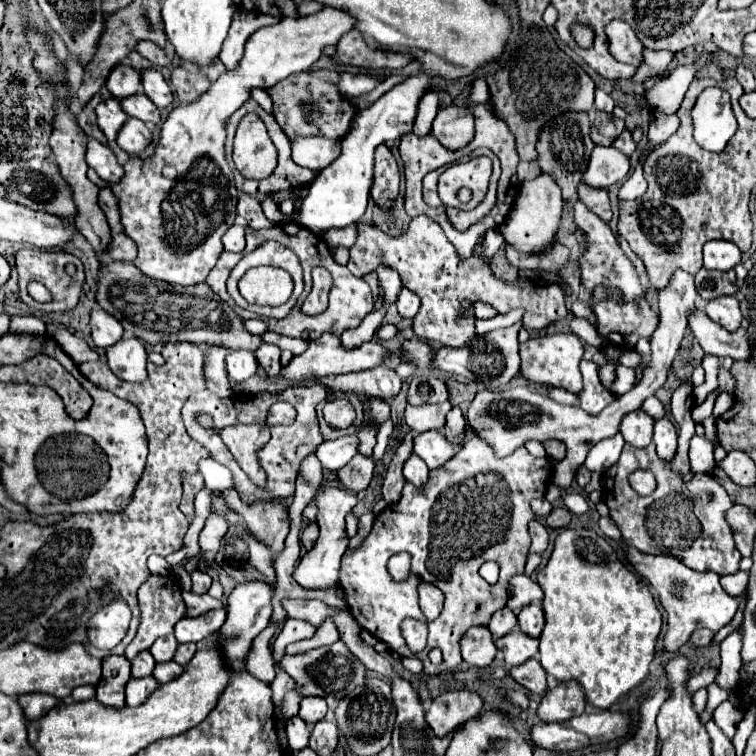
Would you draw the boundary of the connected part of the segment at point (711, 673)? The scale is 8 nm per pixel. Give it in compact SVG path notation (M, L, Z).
M705 667L699 675L693 675L693 677L689 679L689 683L687 683L691 695L693 695L695 691L699 691L701 687L709 687L709 685L715 681L715 677L717 677L717 669L711 669L711 667Z

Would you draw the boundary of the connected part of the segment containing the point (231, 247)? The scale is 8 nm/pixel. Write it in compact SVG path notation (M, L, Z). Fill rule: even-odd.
M233 225L227 229L227 233L223 235L223 247L225 251L231 251L231 253L237 253L245 247L245 235L243 235L243 227L241 225Z

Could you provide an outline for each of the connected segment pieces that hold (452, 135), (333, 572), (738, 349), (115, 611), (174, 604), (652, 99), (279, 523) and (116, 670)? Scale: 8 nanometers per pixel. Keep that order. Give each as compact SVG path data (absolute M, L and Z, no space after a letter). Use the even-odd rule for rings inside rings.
M447 105L439 109L431 133L449 151L463 149L473 139L473 113L465 105Z
M329 487L321 489L315 497L315 503L319 507L317 523L319 523L319 537L313 549L309 549L301 559L299 565L293 571L293 579L303 587L303 589L331 589L337 587L337 575L339 575L339 565L341 557L347 551L347 535L345 535L345 515L357 505L357 497L351 491Z
M699 309L693 311L693 315L689 315L689 329L693 331L695 339L699 341L705 353L717 357L731 357L735 361L749 359L751 355L745 329L729 333L723 327L717 327L717 323L713 323L713 319L709 319Z
M113 599L101 607L87 623L87 639L97 649L113 649L127 633L131 611L123 599Z
M151 575L149 581L139 589L141 625L139 625L139 631L137 631L135 639L131 641L125 650L124 655L129 661L134 659L139 651L149 649L155 639L165 637L165 635L171 635L175 623L177 623L181 617L185 617L185 603L183 603L183 599L181 599L181 589L179 589L179 585L175 583L175 579L173 579L173 587L171 587L171 579L173 579L173 577L157 577L157 575Z
M701 57L695 65L685 65L685 67L677 67L673 71L667 73L667 77L659 79L651 89L643 91L643 101L647 103L647 107L655 109L655 111L663 111L663 113L675 113L683 101L683 95L687 91L687 87L691 85L695 71L705 65L709 61L709 57Z
M227 489L221 493L225 505L237 513L245 529L255 537L261 539L271 551L281 553L285 549L285 537L289 533L289 517L287 507L283 503L253 503L247 505L239 499L237 491Z
M109 655L103 657L103 677L97 683L97 699L103 705L123 707L125 685L131 679L131 663L125 657Z

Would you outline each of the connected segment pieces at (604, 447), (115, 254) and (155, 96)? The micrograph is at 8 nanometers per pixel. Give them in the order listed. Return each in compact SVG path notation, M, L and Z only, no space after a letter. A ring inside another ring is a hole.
M617 433L605 441L599 441L587 455L585 459L585 467L589 471L597 471L597 473L605 473L609 467L613 467L613 463L619 459L621 449L623 449L623 437Z
M111 233L111 235L113 235L113 243L109 243L109 251L105 251L105 255L109 259L115 259L115 261L135 259L135 255L137 255L135 243L123 233Z
M151 67L151 69L141 69L141 85L145 95L159 107L165 109L171 101L173 101L173 91L167 85L165 77L161 75L159 69Z

